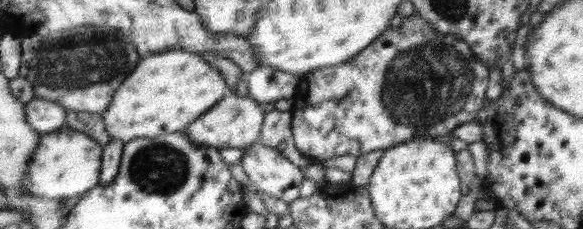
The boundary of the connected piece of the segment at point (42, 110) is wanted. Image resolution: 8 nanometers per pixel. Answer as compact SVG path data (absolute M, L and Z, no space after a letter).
M35 98L25 103L25 119L27 123L41 134L52 133L66 126L67 110L55 101Z

